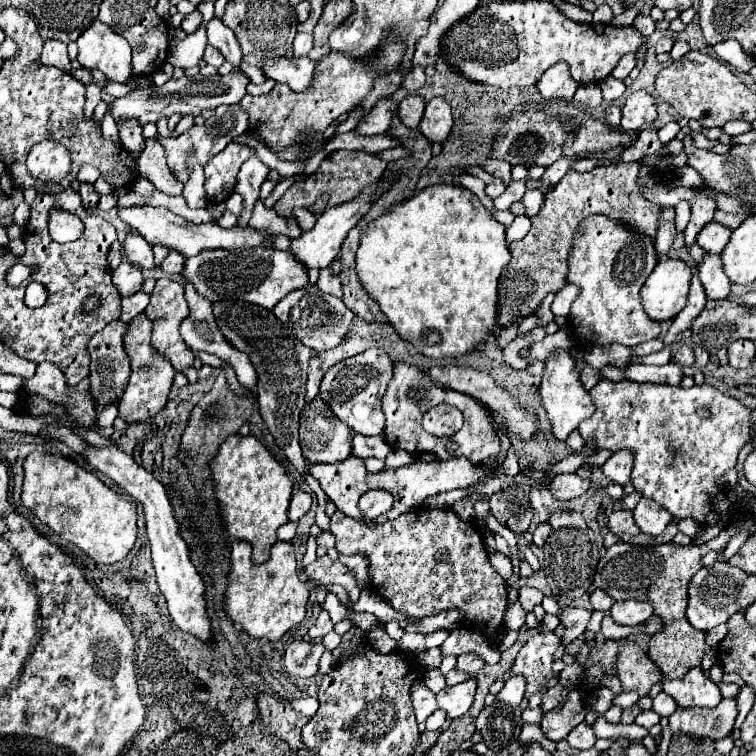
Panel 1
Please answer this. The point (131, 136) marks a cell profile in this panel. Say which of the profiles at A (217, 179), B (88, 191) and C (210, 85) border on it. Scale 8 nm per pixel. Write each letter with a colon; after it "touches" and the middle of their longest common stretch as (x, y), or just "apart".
A: apart
B: apart
C: touches (135, 118)

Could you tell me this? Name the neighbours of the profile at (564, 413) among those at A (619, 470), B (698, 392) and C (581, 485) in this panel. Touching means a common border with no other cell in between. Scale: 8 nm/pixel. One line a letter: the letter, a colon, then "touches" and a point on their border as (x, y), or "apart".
A: apart
B: touches (592, 412)
C: apart

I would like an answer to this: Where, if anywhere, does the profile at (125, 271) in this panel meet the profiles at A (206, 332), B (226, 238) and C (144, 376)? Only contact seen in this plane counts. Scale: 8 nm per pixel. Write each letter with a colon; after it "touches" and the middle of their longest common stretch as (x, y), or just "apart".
A: apart
B: apart
C: apart

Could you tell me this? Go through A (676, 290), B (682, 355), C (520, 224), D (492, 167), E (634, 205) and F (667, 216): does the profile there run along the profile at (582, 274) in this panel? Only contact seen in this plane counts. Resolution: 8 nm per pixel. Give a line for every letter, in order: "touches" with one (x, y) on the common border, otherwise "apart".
A: touches (641, 297)
B: apart
C: apart
D: apart
E: touches (608, 217)
F: touches (655, 247)

